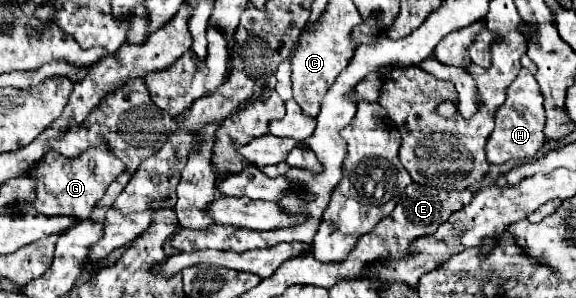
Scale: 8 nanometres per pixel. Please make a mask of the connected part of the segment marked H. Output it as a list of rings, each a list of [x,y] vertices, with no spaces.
[[[520,70],[516,80],[512,82],[512,86],[508,88],[506,102],[496,110],[496,128],[490,134],[488,144],[486,144],[486,158],[490,164],[502,164],[502,162],[514,160],[514,158],[518,158],[518,160],[530,158],[540,150],[540,146],[544,144],[542,130],[544,130],[544,122],[546,122],[542,102],[544,102],[544,98],[542,98],[536,78],[528,70]]]

